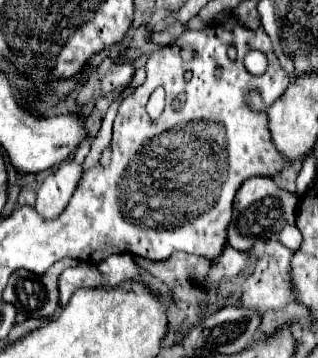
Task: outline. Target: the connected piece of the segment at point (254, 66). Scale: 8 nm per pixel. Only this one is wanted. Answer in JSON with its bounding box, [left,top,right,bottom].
[244,50,268,75]

